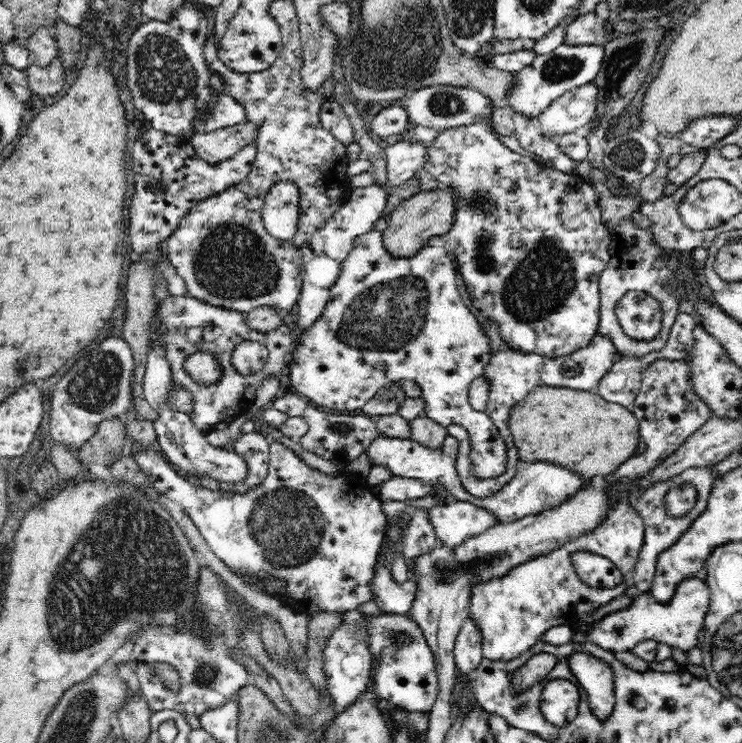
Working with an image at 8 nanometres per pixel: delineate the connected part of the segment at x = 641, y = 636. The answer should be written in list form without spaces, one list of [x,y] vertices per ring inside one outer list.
[[[696,576],[680,583],[675,596],[668,602],[656,602],[650,591],[642,592],[625,609],[608,613],[592,623],[586,632],[586,640],[612,652],[632,651],[636,643],[648,639],[663,642],[683,651],[690,650],[696,647],[698,632],[703,629],[704,617],[709,607],[709,596],[709,586],[704,578]]]

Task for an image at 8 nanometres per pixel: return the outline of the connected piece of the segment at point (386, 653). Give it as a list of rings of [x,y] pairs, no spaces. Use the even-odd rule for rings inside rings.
[[[384,612],[374,617],[364,615],[362,624],[364,624],[368,632],[368,647],[371,648],[373,660],[372,669],[376,671],[374,689],[376,689],[379,699],[389,701],[400,710],[428,712],[432,709],[439,691],[437,690],[436,663],[433,659],[431,648],[426,642],[424,633],[421,627],[417,625],[417,622],[406,613]],[[396,632],[404,632],[404,635],[408,636],[408,644],[395,644]]]

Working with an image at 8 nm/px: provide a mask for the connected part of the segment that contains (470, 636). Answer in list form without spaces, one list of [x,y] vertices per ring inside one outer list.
[[[468,618],[455,638],[453,655],[456,661],[457,674],[468,678],[470,672],[478,668],[482,662],[483,648],[481,647],[481,632],[477,630],[475,622]]]

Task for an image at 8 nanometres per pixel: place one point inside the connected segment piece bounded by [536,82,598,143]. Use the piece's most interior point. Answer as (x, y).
(577, 107)

